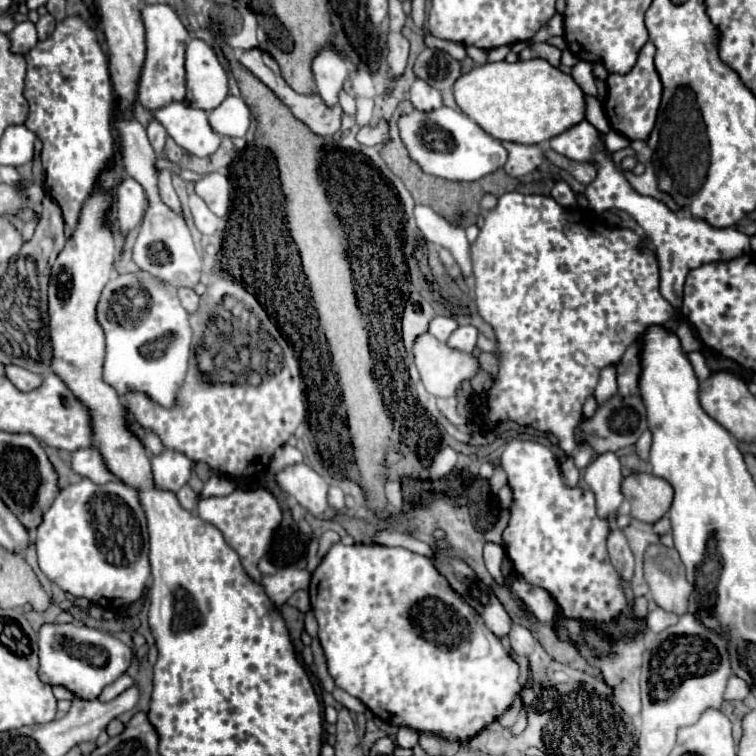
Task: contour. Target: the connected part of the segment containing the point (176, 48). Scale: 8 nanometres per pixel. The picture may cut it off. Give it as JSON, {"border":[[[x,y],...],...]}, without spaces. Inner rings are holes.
{"border":[[[154,3],[142,7],[142,21],[146,29],[146,57],[138,77],[138,101],[154,111],[172,101],[184,101],[184,51],[190,37],[178,15],[168,5]]]}

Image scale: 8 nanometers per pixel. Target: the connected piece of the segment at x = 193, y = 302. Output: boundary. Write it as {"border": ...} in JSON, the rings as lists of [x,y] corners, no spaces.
{"border":[[[180,287],[178,289],[178,297],[180,297],[180,301],[182,301],[182,307],[188,311],[188,313],[194,313],[196,309],[198,309],[198,295],[192,291],[192,289],[184,289],[184,287]]]}

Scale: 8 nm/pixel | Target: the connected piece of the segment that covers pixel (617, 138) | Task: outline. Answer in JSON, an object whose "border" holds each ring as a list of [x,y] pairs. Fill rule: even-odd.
{"border":[[[614,130],[605,135],[605,146],[610,152],[627,148],[629,145],[629,139]]]}

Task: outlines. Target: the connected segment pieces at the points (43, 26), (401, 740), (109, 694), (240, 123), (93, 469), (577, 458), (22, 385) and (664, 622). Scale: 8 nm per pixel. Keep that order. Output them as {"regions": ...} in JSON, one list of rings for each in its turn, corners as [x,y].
{"regions":[[[[42,15],[40,19],[38,19],[38,23],[36,23],[36,31],[38,31],[38,39],[40,41],[44,41],[46,37],[50,37],[50,33],[54,31],[54,27],[56,27],[56,21],[54,21],[54,17],[52,15]]],[[[400,727],[400,731],[398,731],[398,745],[412,749],[418,743],[418,735],[420,733],[410,729],[410,727]]],[[[122,675],[118,681],[114,681],[112,685],[108,685],[108,687],[104,687],[104,691],[102,691],[102,695],[98,697],[100,701],[112,701],[114,697],[118,697],[120,693],[124,693],[128,687],[132,687],[132,677],[128,677],[128,675]]],[[[228,95],[210,111],[210,125],[216,133],[228,137],[244,137],[250,127],[250,109],[240,97]]],[[[76,449],[70,453],[70,467],[82,475],[92,479],[98,485],[104,485],[108,481],[116,481],[116,477],[106,469],[102,455],[98,453],[98,449]]],[[[580,445],[580,449],[576,449],[576,453],[574,453],[574,465],[578,467],[578,469],[584,469],[590,461],[592,461],[592,449],[588,447],[588,445]]],[[[6,365],[6,375],[8,379],[20,389],[20,391],[32,391],[42,383],[42,377],[36,373],[30,373],[18,365]]],[[[656,607],[654,611],[648,613],[648,617],[646,617],[646,627],[648,627],[650,631],[654,631],[654,633],[660,633],[662,629],[674,625],[676,621],[678,621],[678,615],[674,615],[674,613],[670,613],[670,611],[664,611],[664,609]]]]}

